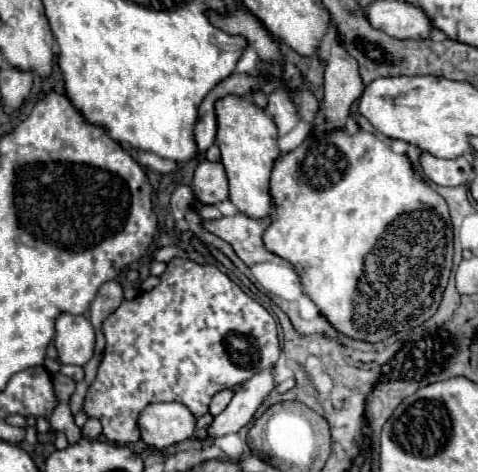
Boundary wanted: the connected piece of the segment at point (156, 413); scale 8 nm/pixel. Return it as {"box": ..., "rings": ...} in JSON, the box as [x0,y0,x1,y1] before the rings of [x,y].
{"box":[139,402,197,448],"rings":[[[181,402],[149,404],[139,416],[141,440],[153,448],[167,448],[189,440],[195,432],[197,418]]]}

